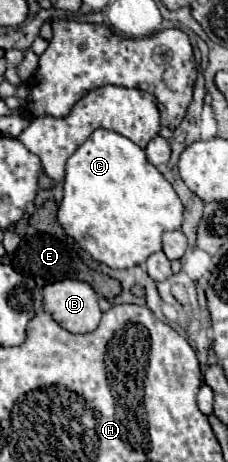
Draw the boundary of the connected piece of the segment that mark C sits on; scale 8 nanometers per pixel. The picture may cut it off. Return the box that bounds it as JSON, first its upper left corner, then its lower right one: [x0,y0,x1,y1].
[58,130,184,268]

